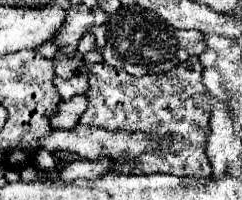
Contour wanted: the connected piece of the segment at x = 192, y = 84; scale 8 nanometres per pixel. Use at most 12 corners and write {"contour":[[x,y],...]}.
{"contour":[[198,56],[156,76],[90,66],[80,124],[176,134],[120,174],[208,178]]}

